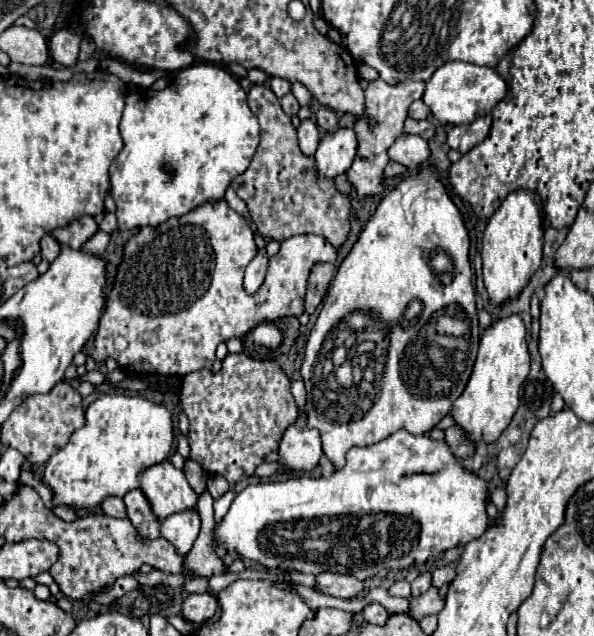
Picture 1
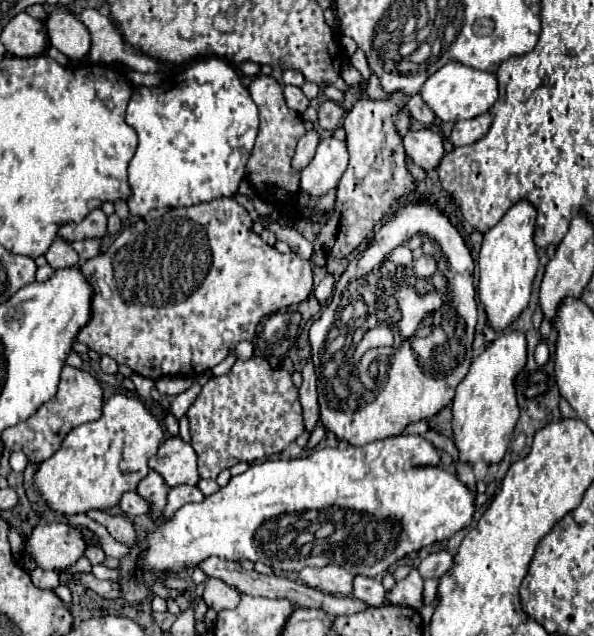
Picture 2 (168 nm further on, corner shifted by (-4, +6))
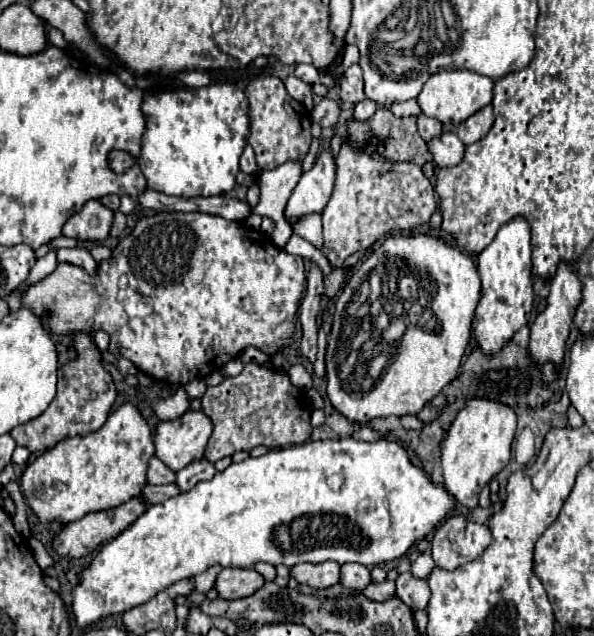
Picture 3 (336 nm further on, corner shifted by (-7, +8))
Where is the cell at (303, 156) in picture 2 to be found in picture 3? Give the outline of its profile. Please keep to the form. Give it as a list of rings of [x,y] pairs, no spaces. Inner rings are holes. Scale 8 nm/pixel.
[[[291,160],[285,162],[269,172],[263,172],[257,178],[257,184],[261,188],[261,200],[259,204],[253,208],[253,214],[259,216],[267,216],[275,222],[275,232],[273,232],[273,240],[279,248],[285,248],[287,240],[291,238],[291,226],[285,222],[283,210],[287,204],[287,198],[291,196],[291,192],[295,190],[299,178],[301,178],[301,160]]]

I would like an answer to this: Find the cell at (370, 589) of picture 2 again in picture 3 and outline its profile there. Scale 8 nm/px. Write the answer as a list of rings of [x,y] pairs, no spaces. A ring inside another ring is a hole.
[[[343,564],[341,566],[341,584],[349,590],[365,590],[371,584],[369,568],[363,564]]]

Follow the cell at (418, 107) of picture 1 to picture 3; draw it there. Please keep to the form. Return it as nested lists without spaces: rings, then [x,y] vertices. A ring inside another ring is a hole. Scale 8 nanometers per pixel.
[[[425,114],[417,116],[417,130],[419,130],[419,136],[423,140],[431,140],[431,138],[435,138],[443,132],[441,122],[437,118],[431,118],[431,116],[425,116]]]

